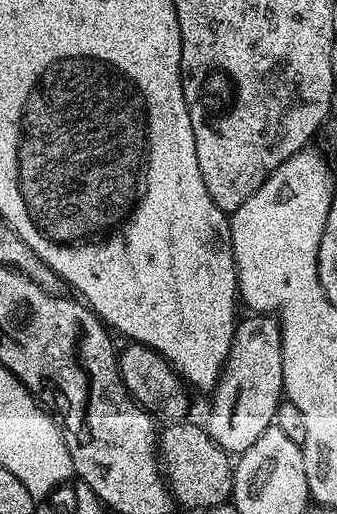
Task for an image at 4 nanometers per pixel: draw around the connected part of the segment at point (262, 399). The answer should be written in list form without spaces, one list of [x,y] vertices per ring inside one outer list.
[[[255,314],[236,323],[235,336],[231,340],[230,353],[220,372],[219,380],[212,389],[213,398],[207,420],[203,422],[210,438],[228,454],[242,454],[253,446],[258,438],[272,427],[276,408],[283,398],[283,359],[281,358],[281,336],[278,319],[271,314]]]

